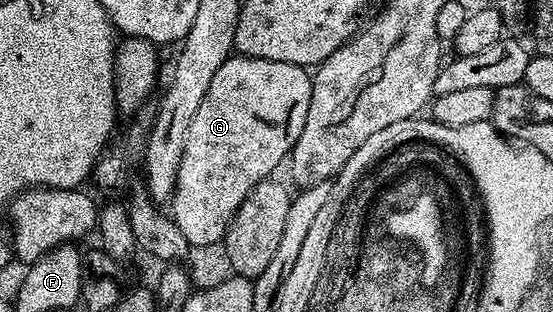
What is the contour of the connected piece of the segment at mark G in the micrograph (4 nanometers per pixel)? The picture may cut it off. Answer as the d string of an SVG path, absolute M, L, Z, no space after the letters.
M233 54L218 74L214 74L210 90L206 90L206 98L202 98L202 106L198 106L198 114L194 114L194 122L190 122L190 134L186 138L186 150L182 150L182 164L178 166L178 180L170 205L170 217L191 246L221 243L229 222L250 190L269 179L283 160L285 163L298 142L298 134L302 134L302 126L306 126L306 110L310 110L312 76L304 72L307 71L299 64Z

